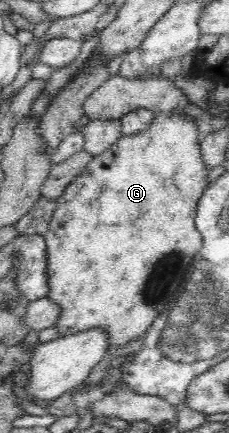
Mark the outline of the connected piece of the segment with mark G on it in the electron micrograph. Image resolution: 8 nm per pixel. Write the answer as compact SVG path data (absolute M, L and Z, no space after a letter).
M176 108L167 113L157 112L156 118L149 129L146 129L146 131L139 135L123 136L115 145L105 150L104 153L93 157L86 170L80 176L76 177L56 200L56 211L53 213L48 232L44 233L43 237L46 240L45 244L47 247L47 274L49 283L47 298L55 301L61 307L59 320L54 325L59 331L59 335L68 336L97 327L108 332L109 349L124 347L124 345L128 345L130 341L134 341L138 337L144 338L146 332L150 329L150 325L162 315L162 312L174 300L177 290L183 282L188 266L192 263L193 257L202 249L203 238L198 230L196 230L195 211L200 196L208 187L206 177L212 169L204 167L204 162L202 162L200 145L203 137L200 137L200 132L196 128L196 122L188 116L184 116L181 109Z

